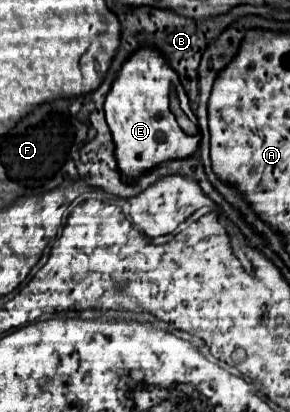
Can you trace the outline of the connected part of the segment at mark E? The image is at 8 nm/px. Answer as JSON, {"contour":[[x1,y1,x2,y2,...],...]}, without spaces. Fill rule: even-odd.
{"contour":[[143,48,137,50,121,68,117,80,113,82,107,100,105,100,105,116,107,124,113,134,115,144,115,158,121,170,123,182,135,182,135,178,141,178,141,174,153,170,155,166,167,162,167,160,185,160,195,154,201,138,199,136,187,136,173,112,169,110,169,98,171,92,179,98,181,110,197,122,195,114,189,108,189,98,179,82,179,76,169,68,165,58,157,54,157,50]]}

